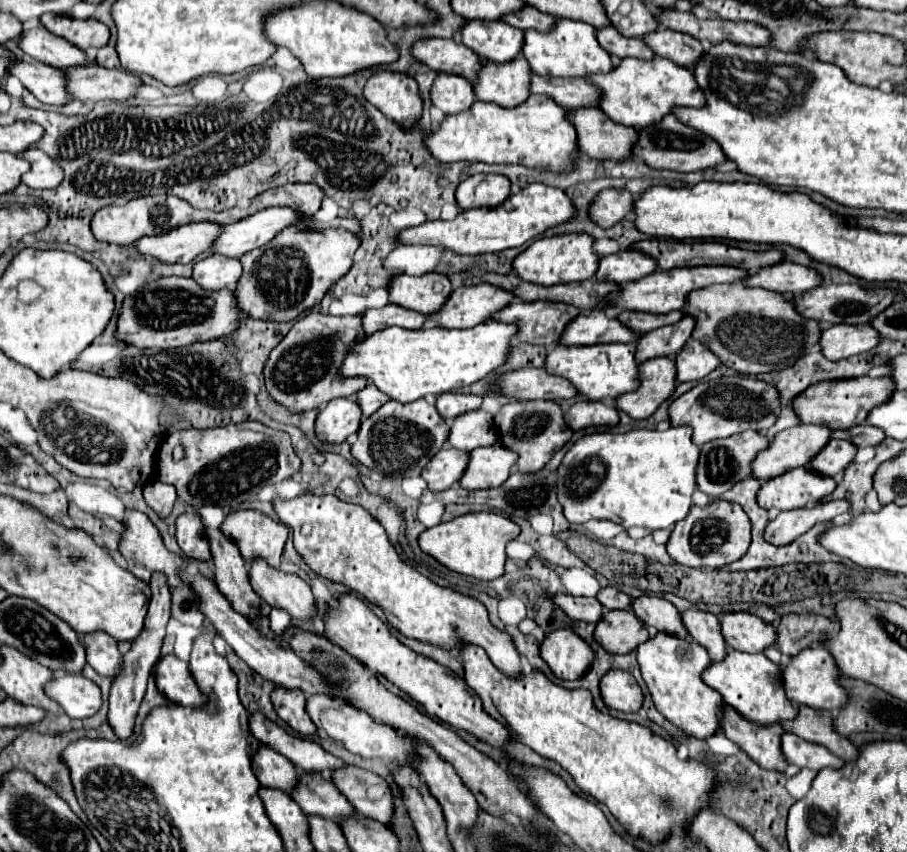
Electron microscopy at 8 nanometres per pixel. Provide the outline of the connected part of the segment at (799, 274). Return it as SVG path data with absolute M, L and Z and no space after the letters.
M782 261L778 265L762 267L756 273L750 273L750 277L746 277L746 281L742 283L748 287L764 287L768 291L776 291L786 297L820 285L820 277L816 271L808 267Z

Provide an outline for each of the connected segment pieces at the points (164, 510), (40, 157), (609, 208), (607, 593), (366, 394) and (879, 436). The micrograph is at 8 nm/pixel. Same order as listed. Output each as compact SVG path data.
M150 481L142 487L142 493L144 493L144 501L154 513L158 513L158 517L166 519L172 513L176 501L176 491L172 485L162 481Z
M32 147L24 153L24 159L32 165L32 169L22 177L22 183L26 183L32 189L56 189L62 183L62 167L52 159L46 157L40 149Z
M606 189L594 199L590 215L600 227L612 227L622 221L630 211L634 211L634 197L630 191Z
M604 587L598 591L596 599L606 607L606 609L628 609L630 607L630 597L616 587Z
M368 383L362 391L356 393L356 403L362 409L364 417L370 417L376 409L380 409L386 401L390 401L390 397L386 397L384 393L380 393L372 383Z
M858 425L858 427L850 427L848 431L832 431L832 437L854 441L854 445L858 447L874 447L884 439L884 431L872 425Z

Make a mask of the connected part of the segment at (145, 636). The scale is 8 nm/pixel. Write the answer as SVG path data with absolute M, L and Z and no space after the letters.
M152 573L150 577L150 589L152 589L152 599L146 615L146 629L144 633L132 643L130 651L124 655L124 669L122 673L114 679L112 689L110 689L110 711L108 711L108 723L114 729L116 737L120 741L130 739L134 731L134 721L142 703L142 697L146 693L146 679L154 667L154 663L160 657L160 647L162 639L166 635L166 623L170 619L170 587L166 585L166 575L164 573Z

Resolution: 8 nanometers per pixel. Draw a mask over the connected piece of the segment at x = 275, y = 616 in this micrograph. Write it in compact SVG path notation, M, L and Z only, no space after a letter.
M272 609L272 629L274 629L274 633L280 635L290 625L292 625L290 615L284 609Z

